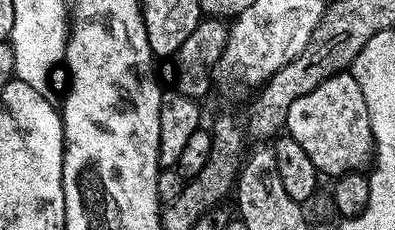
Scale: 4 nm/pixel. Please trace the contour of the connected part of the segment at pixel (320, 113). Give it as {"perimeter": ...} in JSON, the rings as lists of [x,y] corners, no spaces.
{"perimeter":[[[341,73],[322,81],[322,85],[306,93],[306,97],[298,97],[298,101],[290,105],[286,133],[306,149],[321,176],[335,177],[357,170],[356,151],[372,143],[366,97],[362,97],[358,81],[351,73]]]}

